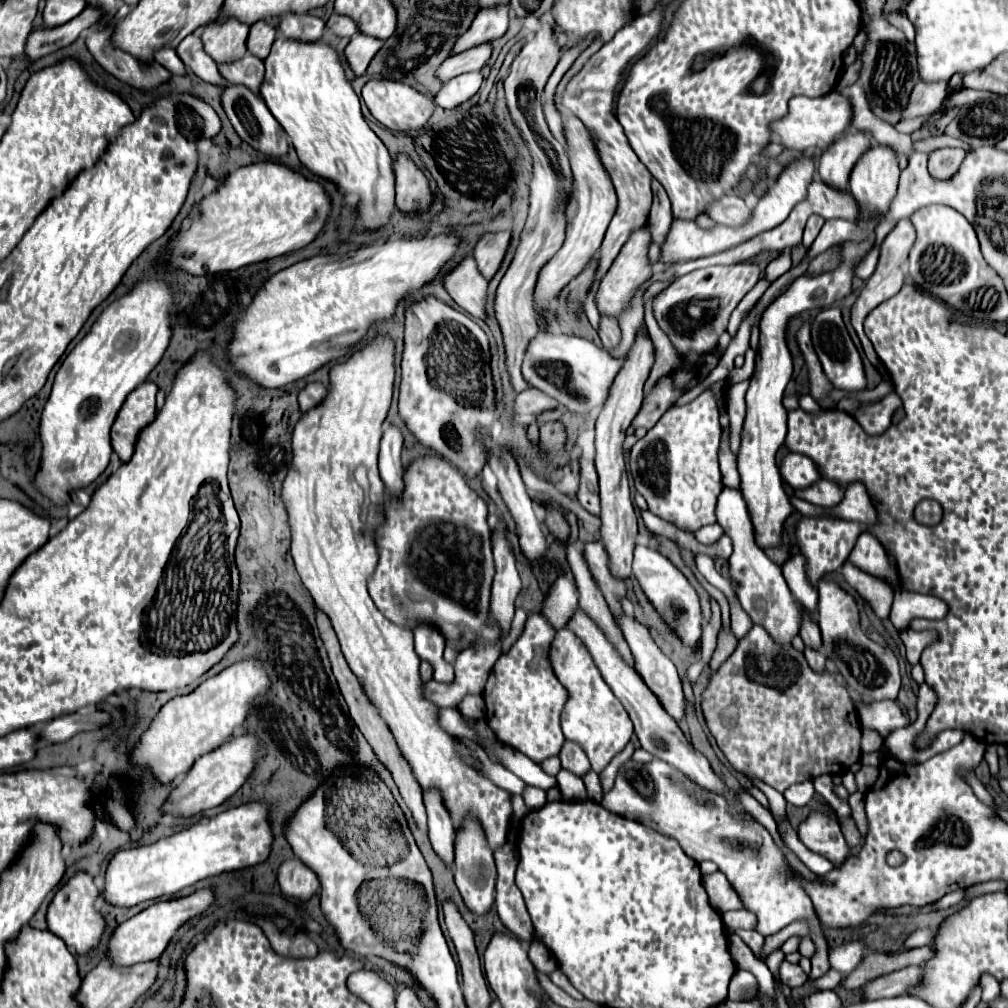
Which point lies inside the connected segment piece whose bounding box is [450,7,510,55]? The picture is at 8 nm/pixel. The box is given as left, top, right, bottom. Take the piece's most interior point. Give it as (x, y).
(492, 23)

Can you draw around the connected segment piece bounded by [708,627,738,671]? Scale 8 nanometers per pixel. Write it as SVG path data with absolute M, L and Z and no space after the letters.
M720 627L720 631L718 631L718 643L716 643L716 649L712 653L712 659L708 663L710 669L716 671L734 653L736 645L738 645L738 639L732 633L732 629L730 627Z

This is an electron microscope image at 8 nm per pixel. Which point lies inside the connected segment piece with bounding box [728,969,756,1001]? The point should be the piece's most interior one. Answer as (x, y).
(742, 979)

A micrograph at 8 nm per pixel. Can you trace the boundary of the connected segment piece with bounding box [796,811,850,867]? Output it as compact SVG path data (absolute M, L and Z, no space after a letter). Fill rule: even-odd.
M812 811L796 829L798 839L814 853L826 857L828 861L832 861L836 867L840 867L850 849L842 837L840 825L836 821L836 817L828 817L824 813Z

